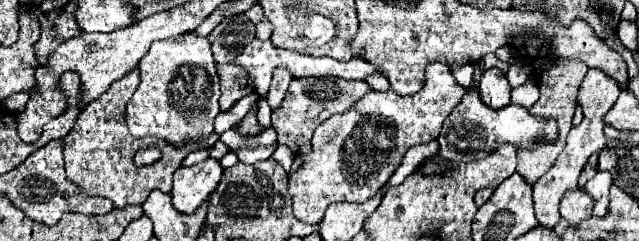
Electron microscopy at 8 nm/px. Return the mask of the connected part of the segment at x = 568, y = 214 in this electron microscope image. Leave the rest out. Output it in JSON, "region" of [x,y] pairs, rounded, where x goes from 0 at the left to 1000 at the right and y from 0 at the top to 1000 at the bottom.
{"region":[[[906,776],[878,826],[878,900],[894,934],[928,900],[928,826]]]}

